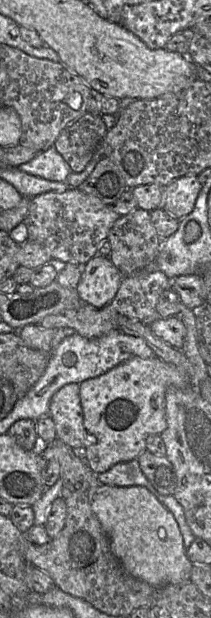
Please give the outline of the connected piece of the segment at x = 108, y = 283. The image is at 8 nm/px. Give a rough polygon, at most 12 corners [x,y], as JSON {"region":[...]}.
{"region":[[109,257],[82,266],[76,291],[100,309],[114,299],[123,277]]}

